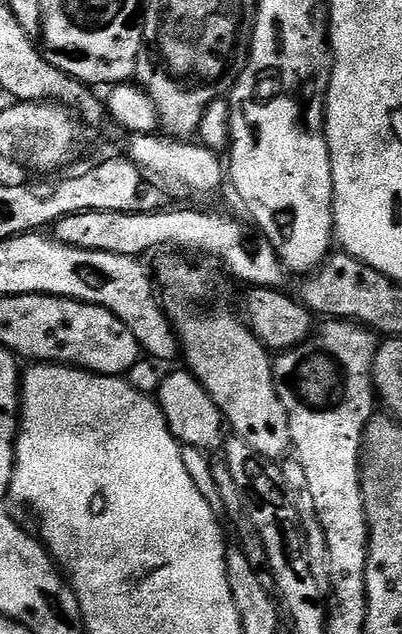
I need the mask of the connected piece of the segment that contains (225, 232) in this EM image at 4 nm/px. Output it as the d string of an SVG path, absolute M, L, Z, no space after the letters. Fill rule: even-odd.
M175 208L172 212L78 212L55 221L53 235L69 246L105 250L136 258L142 257L142 252L151 252L154 248L182 250L218 262L232 277L235 275L237 279L244 280L244 285L279 288L285 277L283 261L266 236L248 228L231 216L198 212L195 208Z

